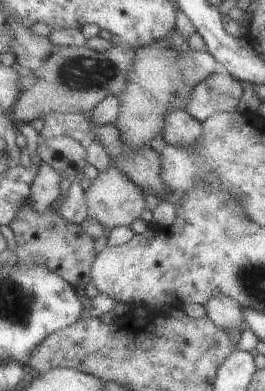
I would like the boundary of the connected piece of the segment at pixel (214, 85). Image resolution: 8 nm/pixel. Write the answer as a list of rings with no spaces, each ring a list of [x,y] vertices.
[[[221,70],[196,84],[186,102],[185,111],[198,122],[204,122],[216,112],[234,113],[242,93],[239,80]]]

